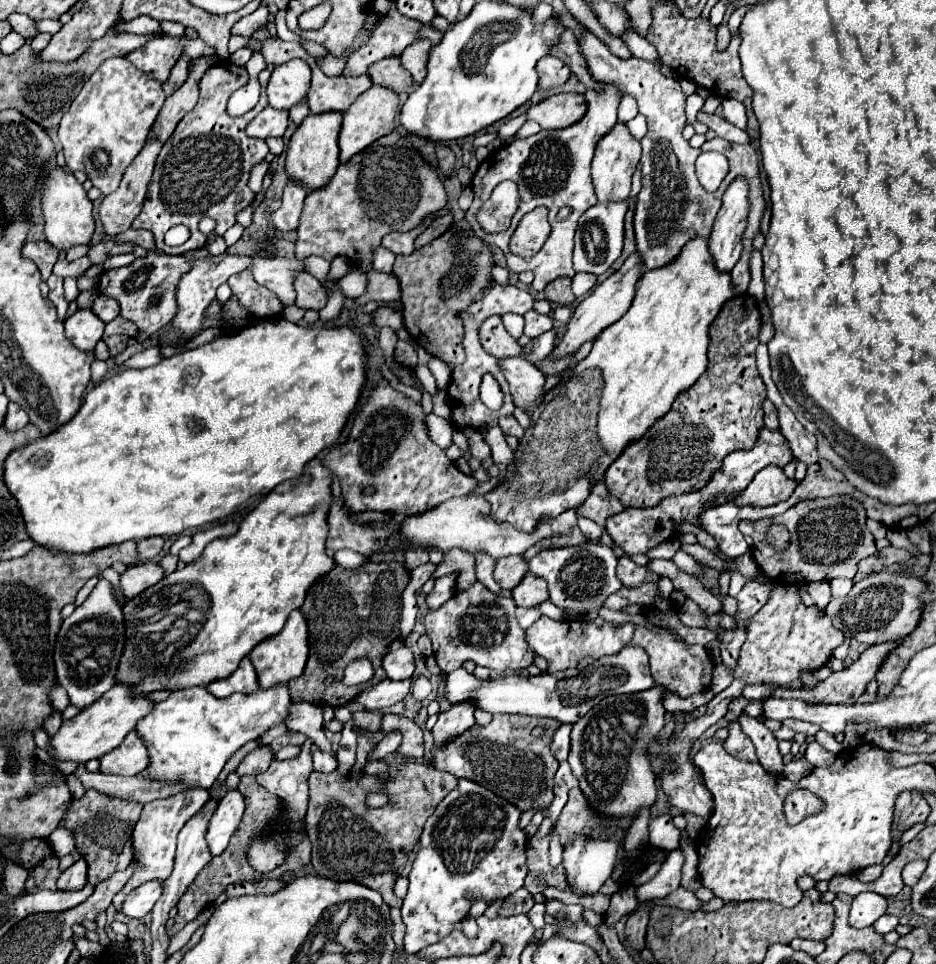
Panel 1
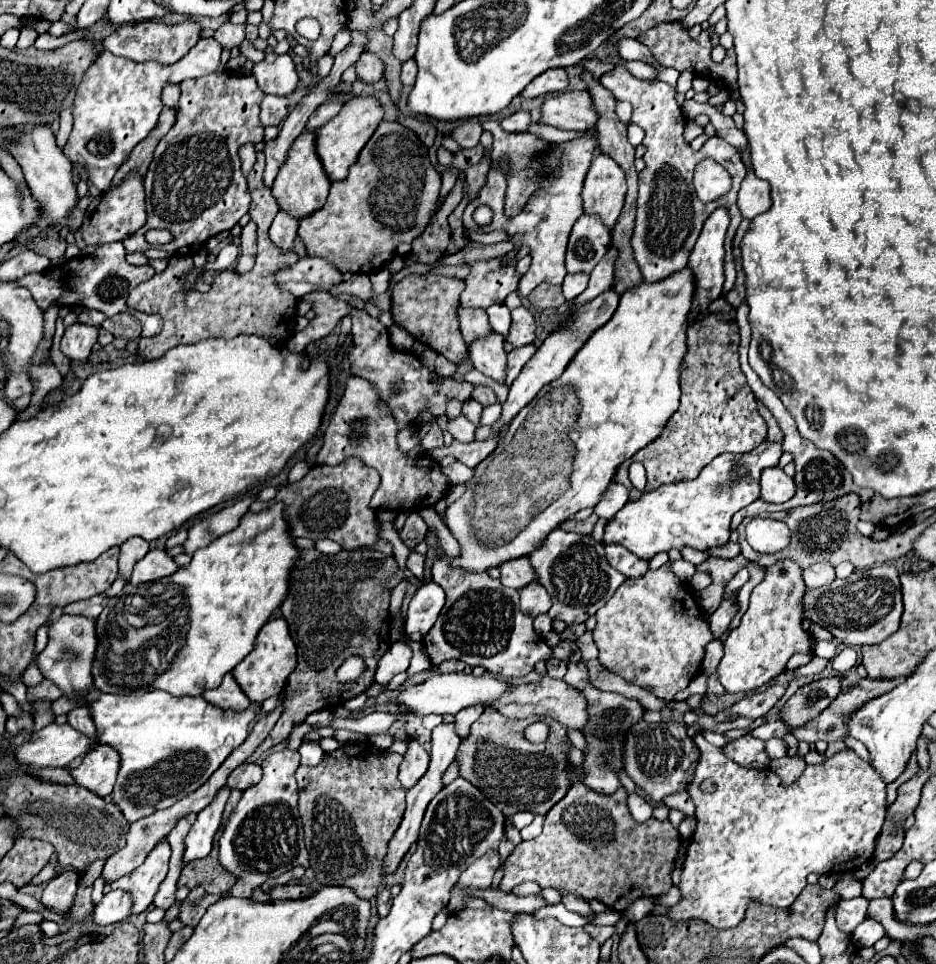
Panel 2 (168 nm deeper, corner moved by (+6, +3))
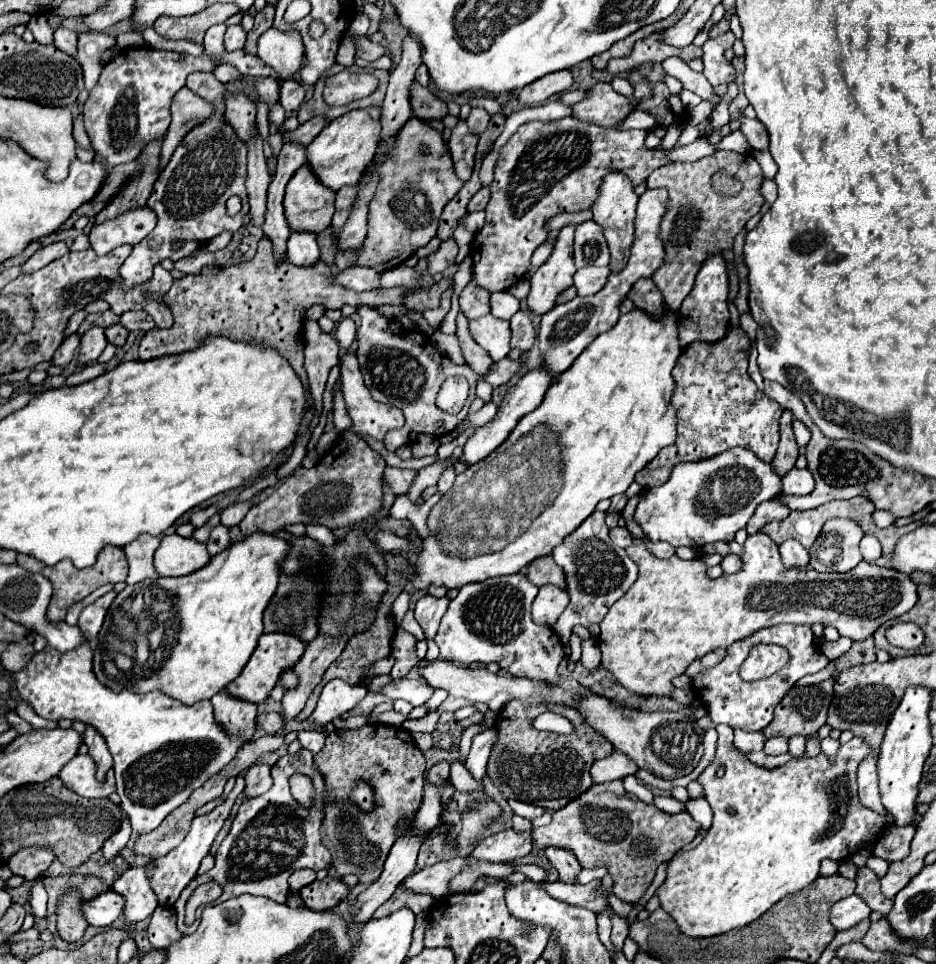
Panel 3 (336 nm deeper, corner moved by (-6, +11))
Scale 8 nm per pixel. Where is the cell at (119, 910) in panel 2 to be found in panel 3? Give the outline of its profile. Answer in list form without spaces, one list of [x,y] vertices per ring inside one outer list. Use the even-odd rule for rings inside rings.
[[[114,891],[100,893],[92,899],[82,901],[82,913],[86,917],[86,923],[92,927],[110,927],[124,909],[124,897],[120,897]]]

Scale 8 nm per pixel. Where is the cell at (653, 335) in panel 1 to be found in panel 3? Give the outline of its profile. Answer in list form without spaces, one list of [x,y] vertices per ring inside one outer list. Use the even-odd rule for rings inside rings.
[[[630,299],[620,305],[620,313],[626,315],[610,331],[596,337],[572,367],[554,381],[544,367],[526,373],[508,389],[494,419],[466,439],[464,463],[468,467],[456,475],[454,487],[442,495],[428,515],[430,535],[422,539],[414,561],[416,569],[408,575],[414,591],[428,591],[430,585],[460,589],[488,577],[518,573],[534,559],[550,555],[566,535],[592,515],[598,501],[624,493],[634,475],[662,447],[676,441],[676,409],[670,405],[670,397],[676,385],[672,367],[682,353],[678,345],[678,315],[668,313],[668,317],[652,321]]]

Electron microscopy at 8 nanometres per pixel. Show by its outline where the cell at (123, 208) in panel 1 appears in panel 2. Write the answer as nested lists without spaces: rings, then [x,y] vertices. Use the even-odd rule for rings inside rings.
[[[128,173],[128,177],[120,183],[94,197],[86,209],[86,217],[82,223],[82,239],[88,245],[96,243],[112,243],[122,241],[130,233],[138,231],[146,223],[146,207],[144,207],[144,177],[140,173]]]

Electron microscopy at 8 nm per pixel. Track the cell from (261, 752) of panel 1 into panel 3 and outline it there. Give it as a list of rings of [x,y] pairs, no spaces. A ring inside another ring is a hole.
[[[252,765],[246,775],[246,789],[244,789],[244,797],[252,799],[258,797],[262,793],[266,793],[272,787],[272,777],[270,777],[270,765]]]

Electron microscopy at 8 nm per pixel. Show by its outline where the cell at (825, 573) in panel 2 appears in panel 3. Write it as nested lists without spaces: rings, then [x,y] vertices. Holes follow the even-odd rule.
[[[830,519],[810,549],[810,565],[820,573],[846,573],[860,561],[858,543],[864,537],[860,525],[852,519]]]

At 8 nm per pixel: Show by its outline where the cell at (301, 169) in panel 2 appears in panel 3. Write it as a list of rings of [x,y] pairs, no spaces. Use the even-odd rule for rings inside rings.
[[[302,165],[286,185],[284,195],[284,215],[290,229],[322,233],[332,221],[334,195],[332,189],[316,181],[308,165]]]

